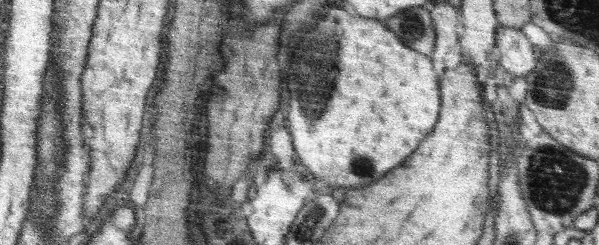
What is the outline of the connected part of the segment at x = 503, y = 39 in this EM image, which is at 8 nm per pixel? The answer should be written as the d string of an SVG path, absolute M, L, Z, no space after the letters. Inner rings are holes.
M501 26L496 33L498 62L515 77L526 77L537 65L538 51L520 29Z

